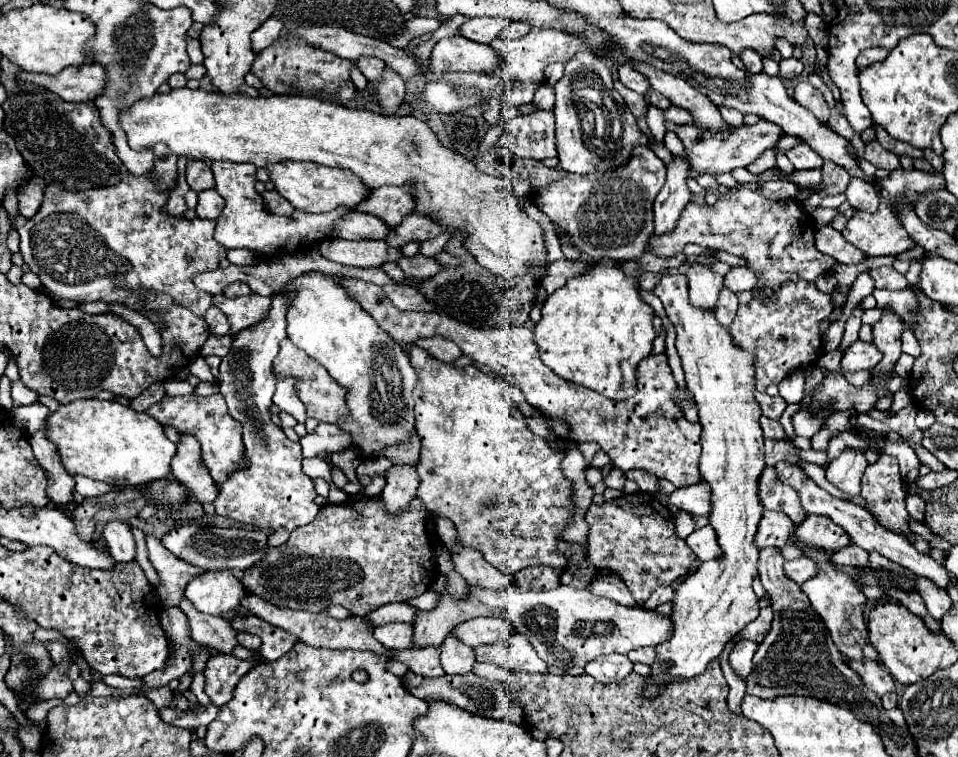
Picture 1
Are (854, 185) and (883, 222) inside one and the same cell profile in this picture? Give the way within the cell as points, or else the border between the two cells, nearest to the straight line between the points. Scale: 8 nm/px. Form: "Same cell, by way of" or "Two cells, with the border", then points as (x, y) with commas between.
Two cells, with the border (856, 211), (865, 211), (870, 213), (870, 215), (876, 214), (878, 207), (880, 207), (880, 199), (882, 197)

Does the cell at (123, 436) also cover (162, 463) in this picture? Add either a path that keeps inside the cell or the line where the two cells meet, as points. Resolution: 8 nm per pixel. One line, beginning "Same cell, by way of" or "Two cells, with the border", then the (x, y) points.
Same cell, by way of (124, 434)

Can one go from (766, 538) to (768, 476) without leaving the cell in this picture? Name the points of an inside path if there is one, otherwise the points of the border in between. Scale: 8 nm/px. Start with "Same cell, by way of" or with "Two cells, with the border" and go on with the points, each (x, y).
Two cells, with the border (764, 511), (784, 512), (790, 518), (790, 523), (793, 523), (794, 527), (796, 527)

